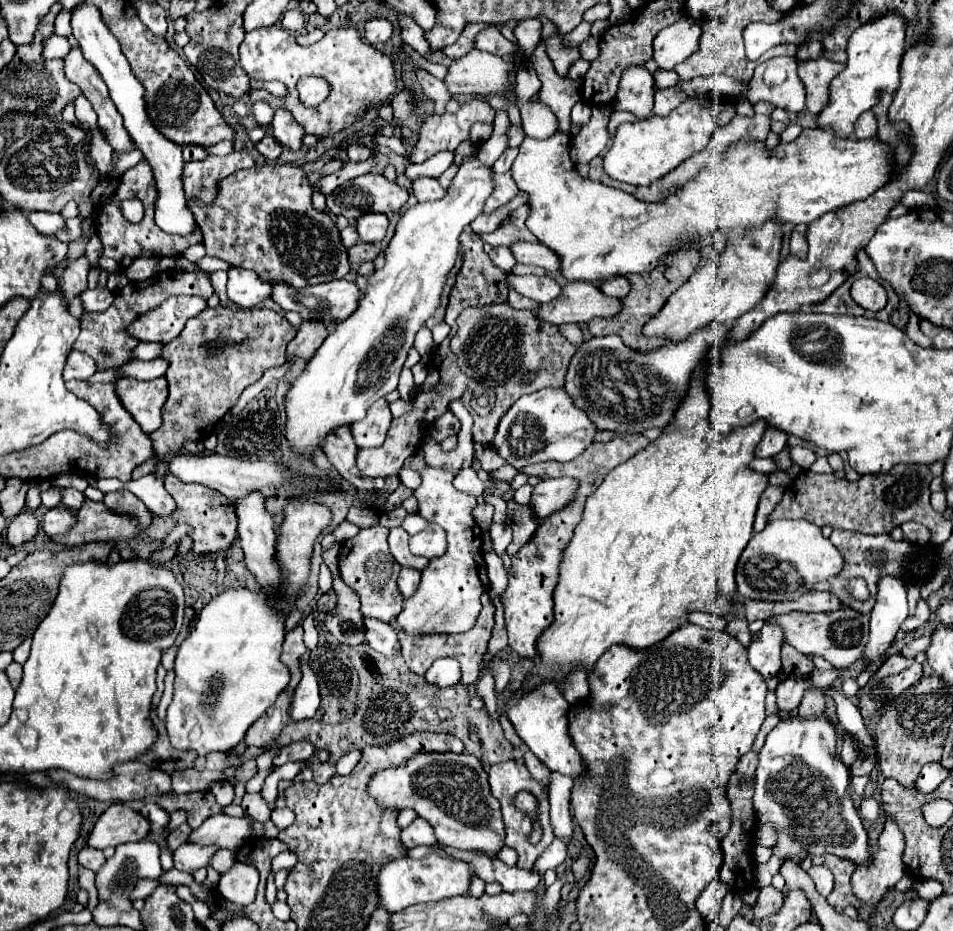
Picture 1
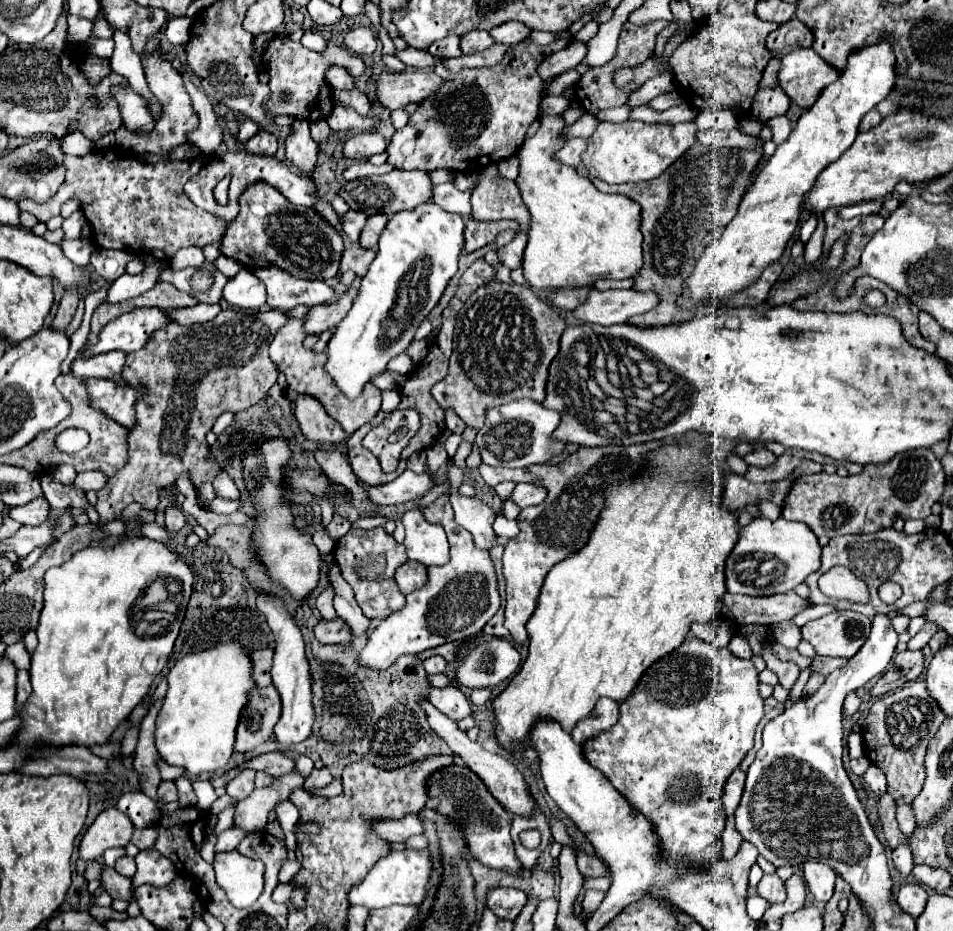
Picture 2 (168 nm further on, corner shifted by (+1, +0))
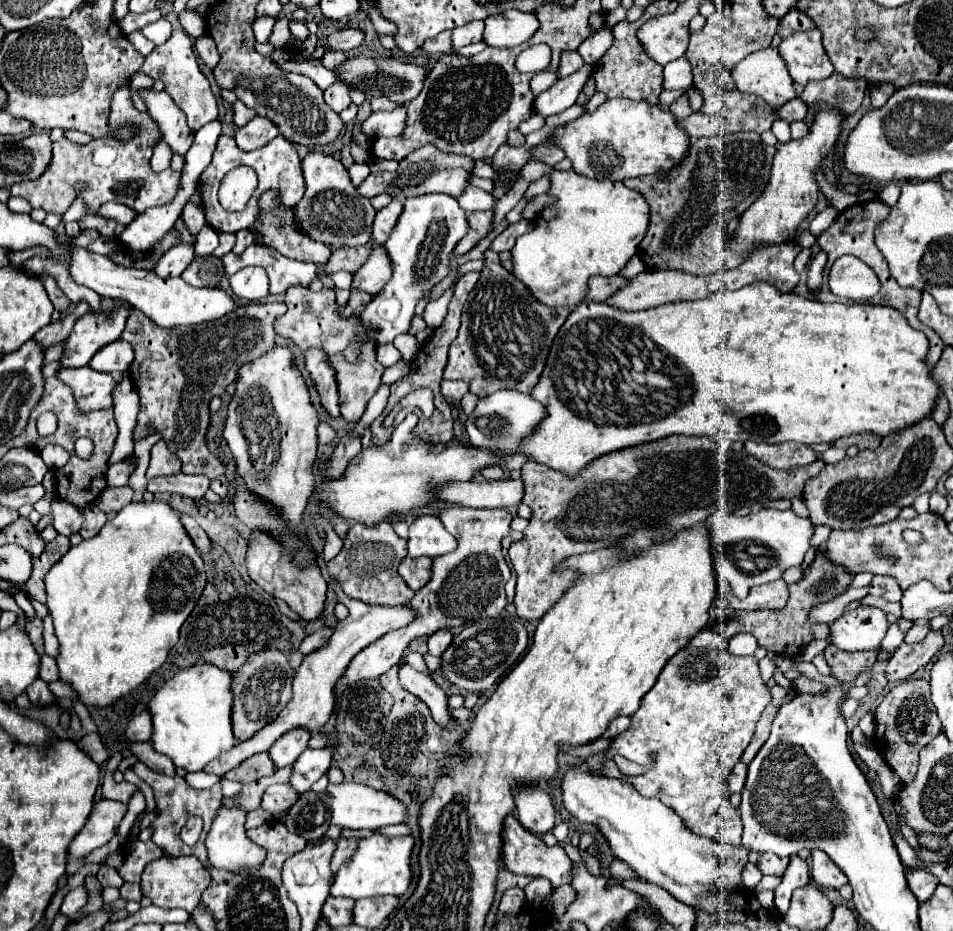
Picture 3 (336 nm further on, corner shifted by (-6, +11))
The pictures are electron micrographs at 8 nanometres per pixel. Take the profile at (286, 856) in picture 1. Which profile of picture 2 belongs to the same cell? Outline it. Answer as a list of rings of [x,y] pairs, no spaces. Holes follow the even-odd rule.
[[[288,799],[277,802],[275,812],[278,822],[285,834],[286,845],[295,850],[297,847],[293,828],[299,818],[299,811],[296,806]]]

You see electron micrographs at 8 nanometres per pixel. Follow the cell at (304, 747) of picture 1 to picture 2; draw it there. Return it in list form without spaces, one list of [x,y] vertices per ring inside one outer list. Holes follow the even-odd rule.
[[[268,752],[268,754],[260,754],[260,756],[252,758],[250,762],[246,762],[244,766],[246,766],[246,768],[252,768],[252,770],[264,770],[264,772],[276,776],[276,778],[296,770],[294,758],[290,758],[290,756],[284,754],[284,752]]]

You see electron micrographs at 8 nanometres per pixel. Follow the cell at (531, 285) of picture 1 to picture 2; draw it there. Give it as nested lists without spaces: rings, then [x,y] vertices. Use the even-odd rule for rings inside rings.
[[[562,288],[560,292],[550,292],[548,298],[550,298],[550,304],[552,306],[570,312],[572,308],[576,308],[578,304],[584,302],[588,290],[590,288]]]

